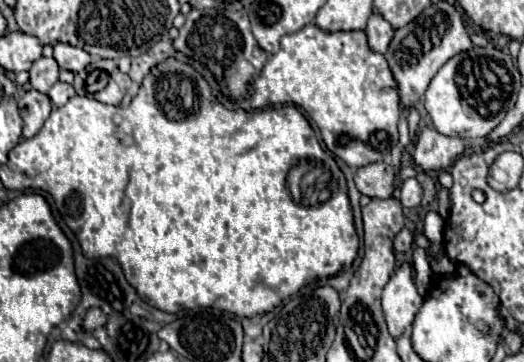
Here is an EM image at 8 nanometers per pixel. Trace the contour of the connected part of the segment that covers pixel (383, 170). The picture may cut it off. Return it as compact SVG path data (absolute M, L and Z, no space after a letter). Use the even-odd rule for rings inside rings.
M380 161L380 163L370 163L366 167L360 167L356 173L356 187L362 195L368 197L378 197L378 199L388 199L394 191L394 167Z

